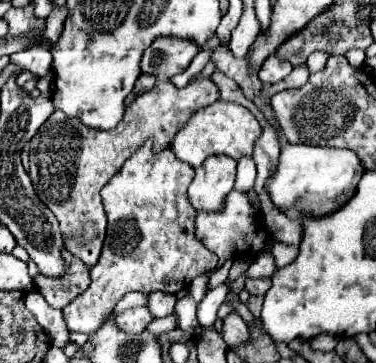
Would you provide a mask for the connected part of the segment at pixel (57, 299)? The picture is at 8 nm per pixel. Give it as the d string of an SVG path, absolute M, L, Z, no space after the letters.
M62 250L61 255L68 264L64 278L56 280L56 278L48 278L44 274L40 274L36 278L36 288L42 292L42 296L46 298L46 302L52 308L64 308L68 302L72 302L76 298L76 294L84 292L90 284L88 266L66 250Z

